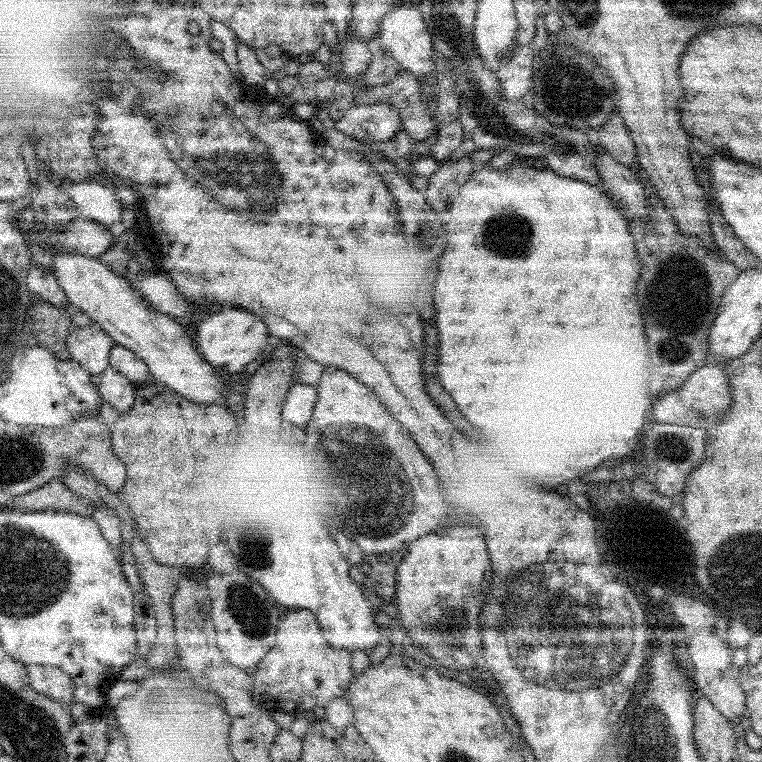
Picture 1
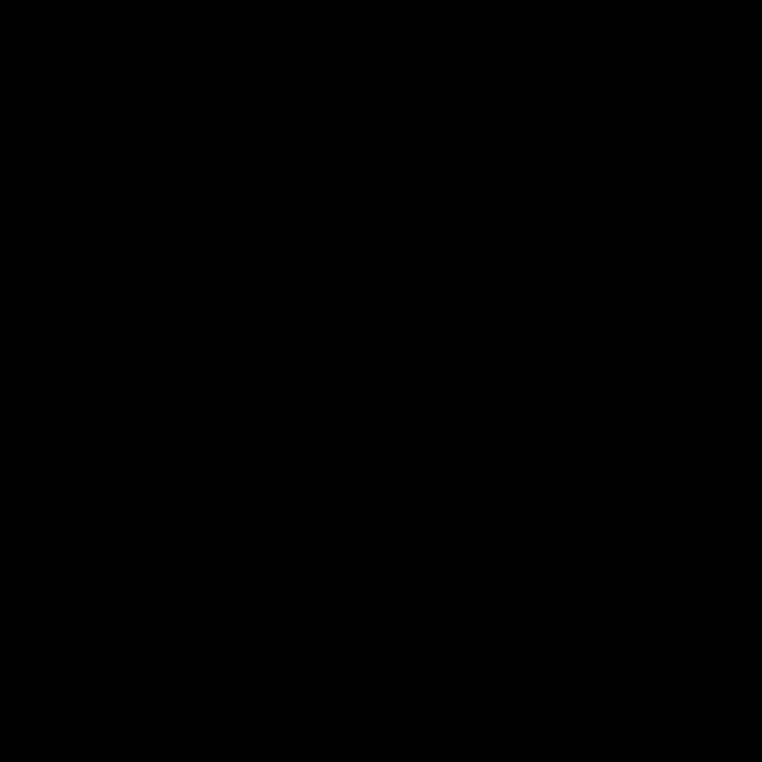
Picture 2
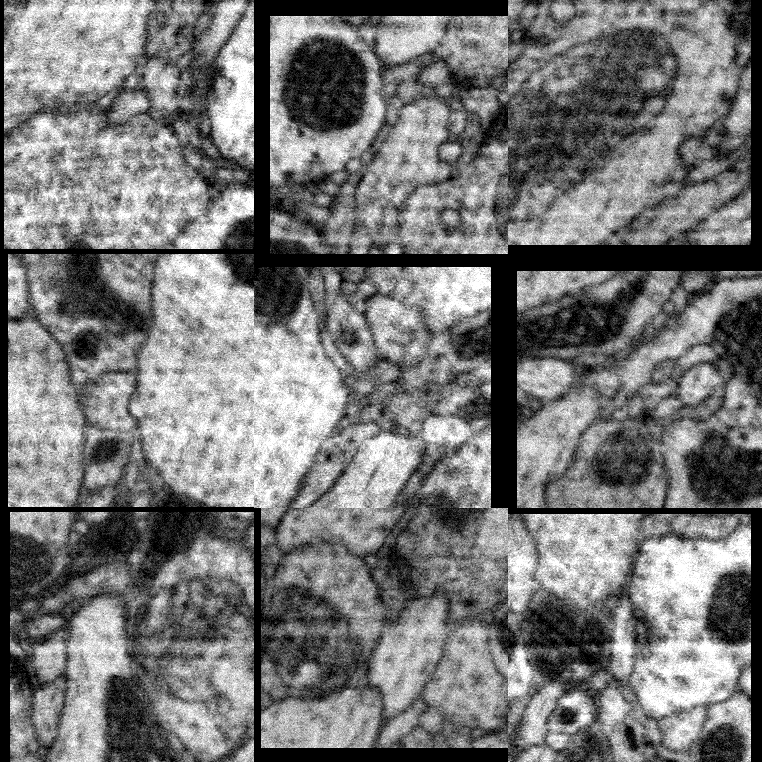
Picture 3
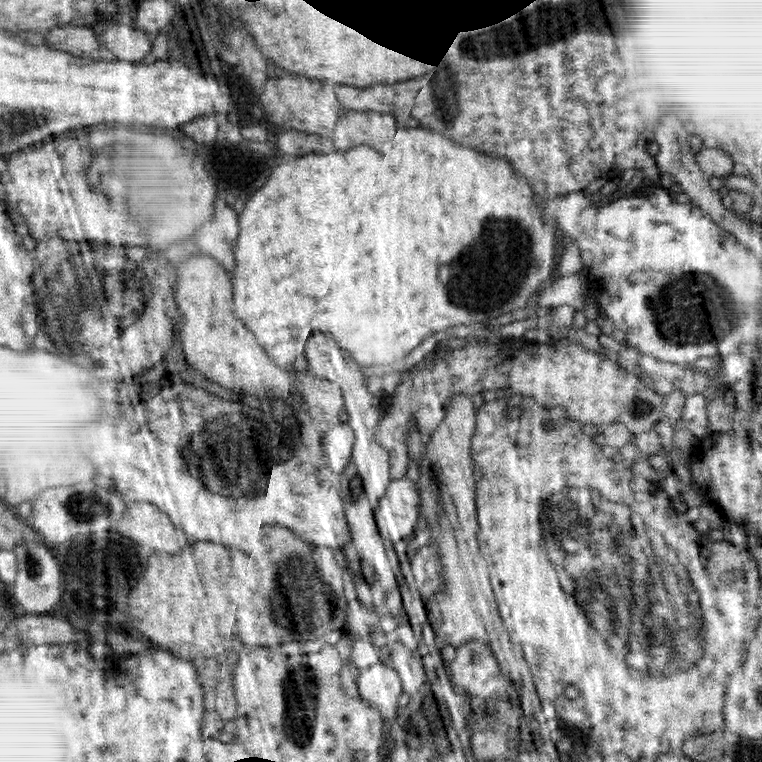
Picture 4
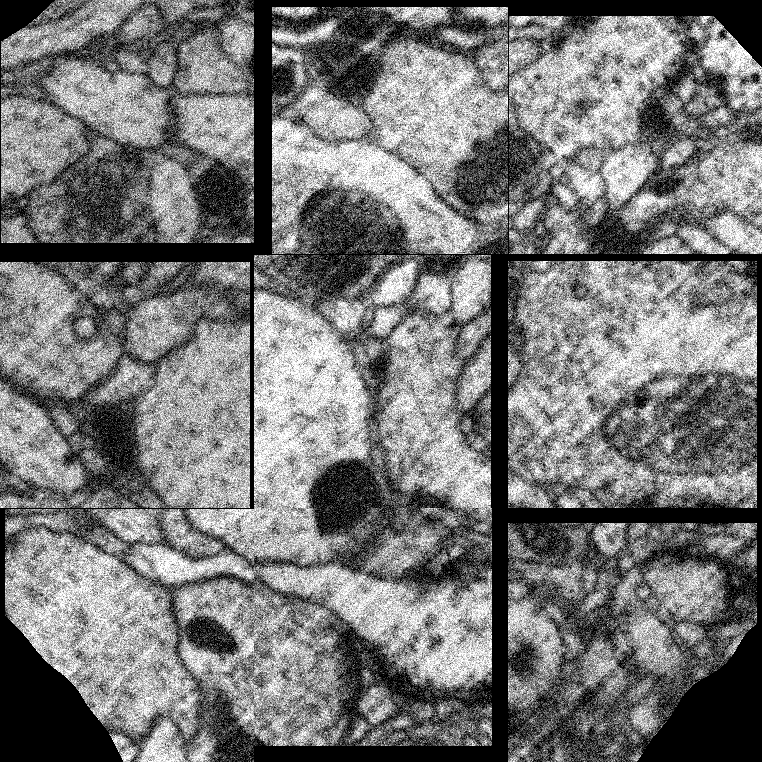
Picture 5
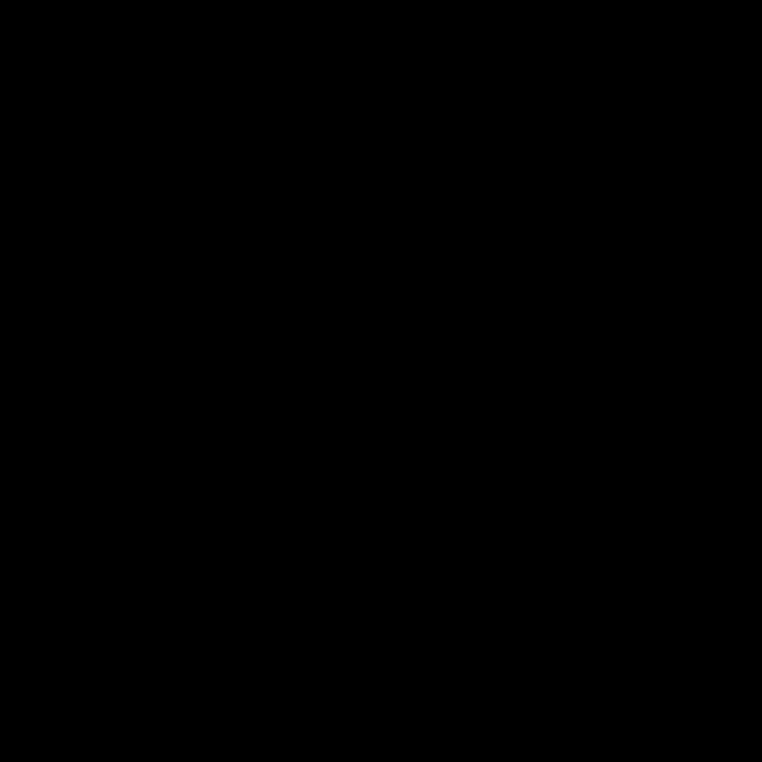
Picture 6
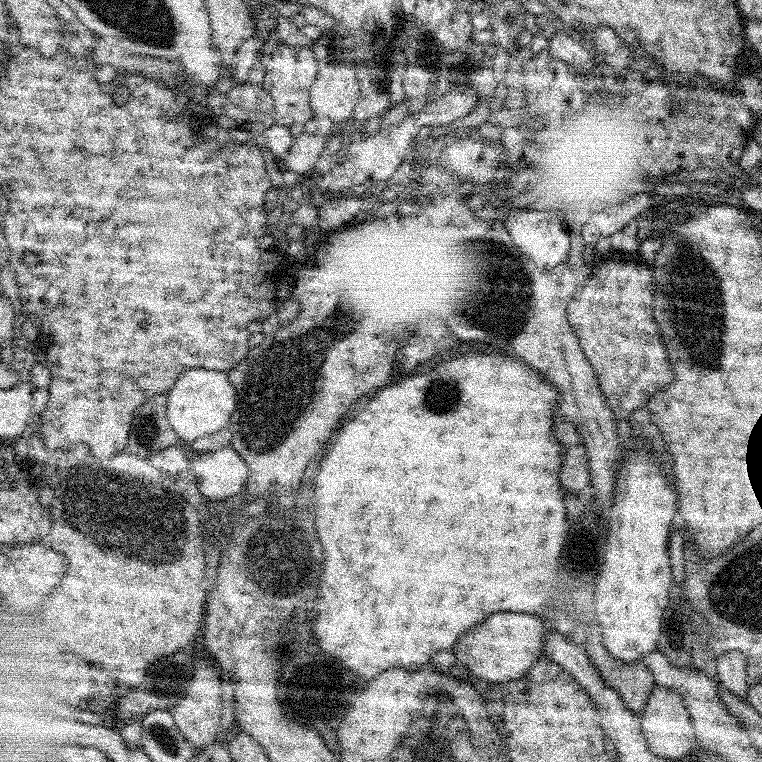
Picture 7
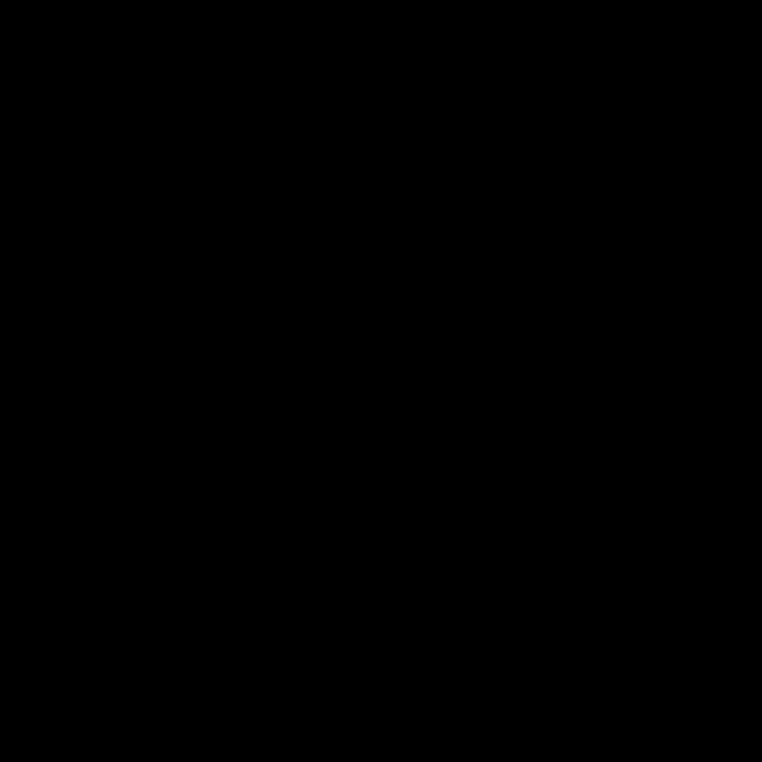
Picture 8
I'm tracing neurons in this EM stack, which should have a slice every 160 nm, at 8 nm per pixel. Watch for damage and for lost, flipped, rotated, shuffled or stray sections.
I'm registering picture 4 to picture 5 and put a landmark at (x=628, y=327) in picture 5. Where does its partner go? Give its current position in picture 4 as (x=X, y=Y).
(x=505, y=598)

